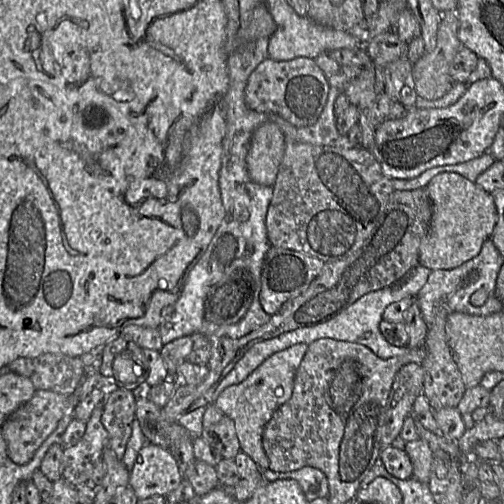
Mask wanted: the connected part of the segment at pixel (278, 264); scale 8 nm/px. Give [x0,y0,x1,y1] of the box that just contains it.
[260,246,325,315]

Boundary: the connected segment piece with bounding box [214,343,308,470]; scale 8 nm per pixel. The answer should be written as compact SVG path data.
M298 343L274 353L244 381L226 387L214 402L225 416L233 420L241 451L251 457L260 470L269 469L269 460L262 445L264 427L274 412L291 398L295 374L307 349L308 344Z

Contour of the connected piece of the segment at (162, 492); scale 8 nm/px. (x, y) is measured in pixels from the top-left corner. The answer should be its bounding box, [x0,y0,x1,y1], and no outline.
[129,444,183,499]

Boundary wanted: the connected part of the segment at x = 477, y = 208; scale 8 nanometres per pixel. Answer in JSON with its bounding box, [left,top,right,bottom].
[419,172,497,270]

